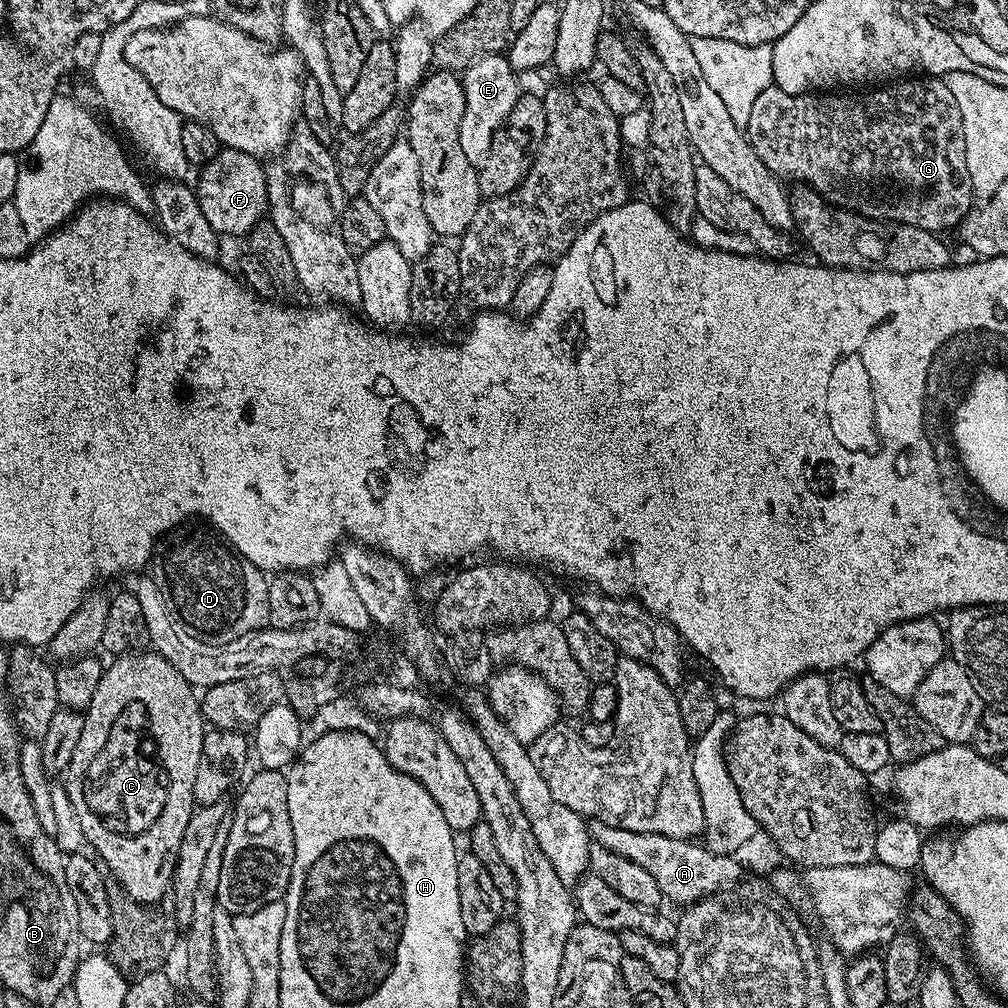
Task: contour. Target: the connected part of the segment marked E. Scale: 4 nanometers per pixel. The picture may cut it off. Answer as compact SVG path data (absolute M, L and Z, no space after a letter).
M489 54L472 61L462 72L464 85L464 117L460 123L462 151L470 166L476 169L486 166L486 158L490 154L490 146L494 142L496 132L504 125L505 118L514 106L518 89L516 77L509 62L503 55Z

